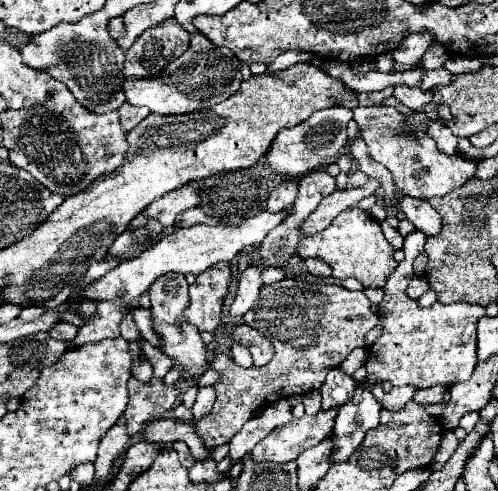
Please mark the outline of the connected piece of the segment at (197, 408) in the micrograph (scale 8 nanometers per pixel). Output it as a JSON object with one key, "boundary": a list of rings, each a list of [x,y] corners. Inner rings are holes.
{"boundary":[[[208,385],[208,387],[200,387],[200,389],[198,389],[196,403],[194,403],[194,407],[192,407],[194,419],[200,421],[202,417],[206,417],[206,415],[210,413],[214,401],[216,401],[216,391],[214,391],[214,387],[212,387],[212,385]]]}

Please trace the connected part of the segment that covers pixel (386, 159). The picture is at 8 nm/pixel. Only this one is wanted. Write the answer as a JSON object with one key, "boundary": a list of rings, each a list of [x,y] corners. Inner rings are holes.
{"boundary":[[[374,105],[374,107],[356,107],[354,121],[362,129],[362,139],[368,145],[368,153],[374,161],[382,163],[394,179],[394,185],[400,193],[410,195],[414,199],[432,199],[444,197],[452,189],[462,187],[476,173],[476,163],[464,159],[460,155],[446,155],[436,147],[432,137],[416,139],[404,133],[406,117],[398,113],[394,107]]]}

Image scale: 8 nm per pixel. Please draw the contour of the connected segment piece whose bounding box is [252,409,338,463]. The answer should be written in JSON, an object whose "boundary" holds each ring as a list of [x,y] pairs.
{"boundary":[[[338,409],[320,411],[316,415],[304,415],[292,419],[290,423],[272,429],[266,439],[262,439],[252,449],[254,463],[286,463],[294,461],[298,453],[322,443],[334,429],[334,417]]]}

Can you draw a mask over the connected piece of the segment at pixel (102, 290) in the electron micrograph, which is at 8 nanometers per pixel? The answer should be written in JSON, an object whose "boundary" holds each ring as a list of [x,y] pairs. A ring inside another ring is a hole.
{"boundary":[[[260,211],[258,215],[246,219],[238,227],[234,227],[234,225],[228,225],[228,227],[194,225],[190,229],[178,229],[172,235],[164,237],[158,245],[144,251],[140,257],[130,259],[130,261],[122,261],[116,269],[108,271],[102,279],[88,285],[86,287],[86,297],[94,297],[96,301],[126,301],[126,305],[134,303],[142,293],[148,291],[148,287],[158,277],[162,277],[166,273],[182,273],[182,275],[194,273],[194,275],[200,275],[208,267],[216,265],[218,261],[232,261],[244,247],[262,243],[266,233],[270,229],[274,229],[278,223],[282,223],[286,219],[286,215],[288,215],[286,211],[284,213]]]}

